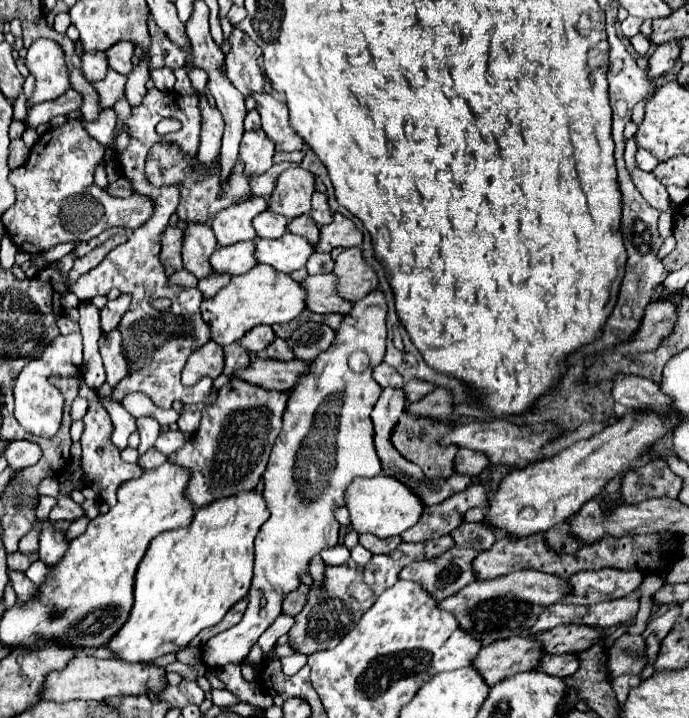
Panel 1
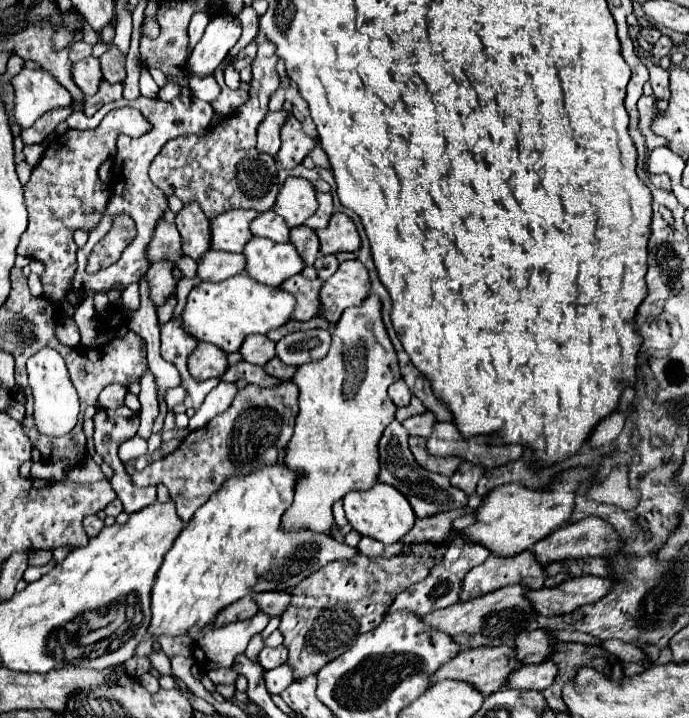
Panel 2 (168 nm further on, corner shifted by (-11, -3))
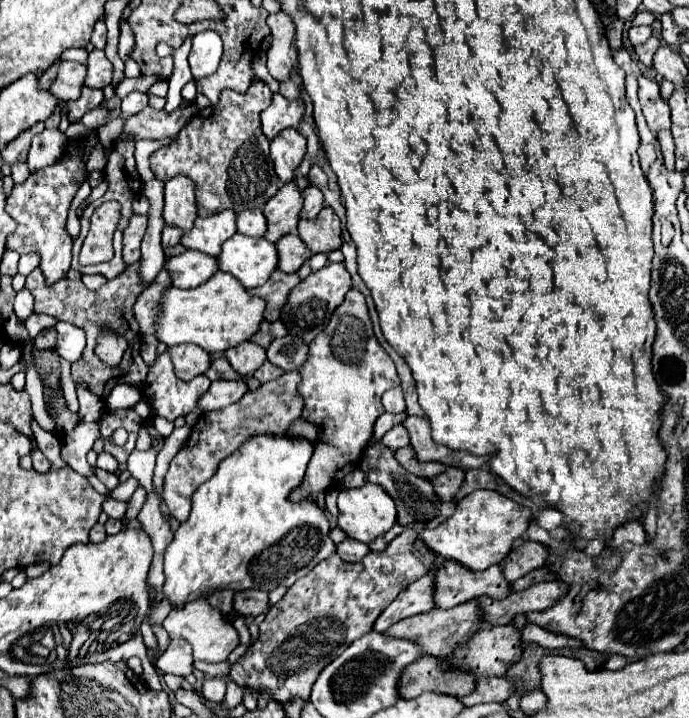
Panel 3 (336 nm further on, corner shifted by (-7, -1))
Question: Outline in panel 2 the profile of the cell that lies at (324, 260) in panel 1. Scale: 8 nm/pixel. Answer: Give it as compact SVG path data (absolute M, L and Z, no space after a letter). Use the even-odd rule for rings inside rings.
M320 255L318 259L316 259L316 263L314 263L314 267L316 267L316 271L318 271L318 277L322 279L322 281L326 281L336 269L338 269L338 259L336 259L336 255Z

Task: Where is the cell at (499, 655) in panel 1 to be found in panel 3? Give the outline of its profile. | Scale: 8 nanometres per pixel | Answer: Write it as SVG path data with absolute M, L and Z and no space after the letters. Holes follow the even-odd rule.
M420 657L412 665L408 665L400 673L398 695L402 699L414 699L424 691L452 697L464 697L472 693L476 677L472 677L472 673L456 673L456 671L444 673L440 669L440 661L442 659Z

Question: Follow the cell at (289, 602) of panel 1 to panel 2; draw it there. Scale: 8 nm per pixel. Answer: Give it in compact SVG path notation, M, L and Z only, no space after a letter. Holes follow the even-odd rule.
M262 591L262 593L256 593L252 595L252 599L258 603L260 611L276 617L276 615L282 615L290 601L292 601L292 593L286 593L286 591Z

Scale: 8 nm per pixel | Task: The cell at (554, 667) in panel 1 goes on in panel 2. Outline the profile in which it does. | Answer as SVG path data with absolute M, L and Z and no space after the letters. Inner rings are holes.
M544 661L538 665L522 665L518 671L512 673L512 679L508 679L506 687L544 691L556 681L556 675L558 675L558 667L552 661Z

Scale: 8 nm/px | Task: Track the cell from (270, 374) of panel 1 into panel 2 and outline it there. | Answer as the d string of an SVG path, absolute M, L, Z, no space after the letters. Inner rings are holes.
M244 361L228 367L228 371L222 375L222 379L230 381L230 383L236 383L236 379L244 379L246 383L254 383L254 385L260 385L260 387L276 387L276 385L282 383L274 375L268 375L262 367L252 365L252 363L244 363Z

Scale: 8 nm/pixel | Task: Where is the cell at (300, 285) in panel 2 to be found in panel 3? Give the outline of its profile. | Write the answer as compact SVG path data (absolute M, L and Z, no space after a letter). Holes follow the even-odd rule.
M274 271L264 285L260 285L256 289L250 289L248 293L264 299L266 301L264 319L266 321L276 321L280 317L280 307L284 307L284 297L288 297L292 285L298 285L298 281L300 281L300 277L296 273L288 275L288 273Z

